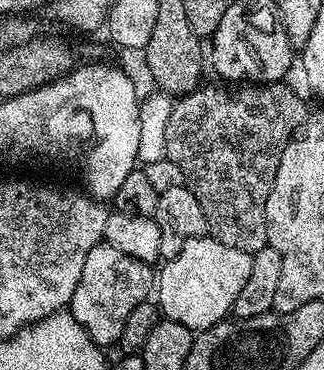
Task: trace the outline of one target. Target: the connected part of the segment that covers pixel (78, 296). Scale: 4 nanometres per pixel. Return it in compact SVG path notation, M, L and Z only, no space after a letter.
M100 242L89 250L89 258L85 258L81 282L77 282L77 290L73 290L69 311L92 342L100 346L115 346L121 338L121 329L125 327L125 318L129 318L129 313L152 292L152 265L125 254L125 250L117 250L117 246Z

